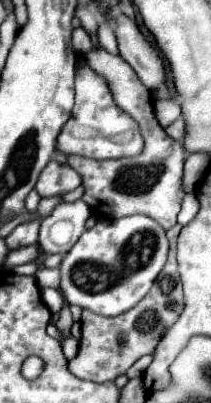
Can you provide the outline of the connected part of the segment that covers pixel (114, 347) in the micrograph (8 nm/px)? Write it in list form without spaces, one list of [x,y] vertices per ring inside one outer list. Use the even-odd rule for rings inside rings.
[[[173,226],[173,230],[167,230],[169,238],[169,258],[161,274],[157,276],[153,288],[141,300],[135,308],[121,316],[99,316],[89,310],[83,310],[81,316],[81,340],[79,340],[79,352],[73,360],[69,360],[69,372],[81,380],[91,382],[111,382],[117,376],[125,374],[141,356],[153,354],[155,346],[167,332],[167,328],[179,318],[183,312],[183,288],[177,272],[177,260],[175,260],[175,248],[177,248],[177,234],[181,226]]]

